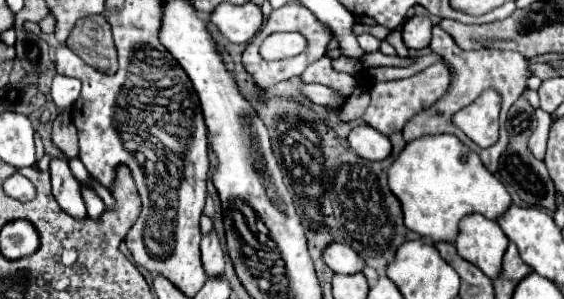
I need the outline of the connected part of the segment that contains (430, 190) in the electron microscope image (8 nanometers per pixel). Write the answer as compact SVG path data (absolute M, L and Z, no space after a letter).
M454 135L408 141L388 169L388 185L402 205L406 227L432 241L454 241L464 215L480 213L488 219L498 219L512 203L506 187Z

